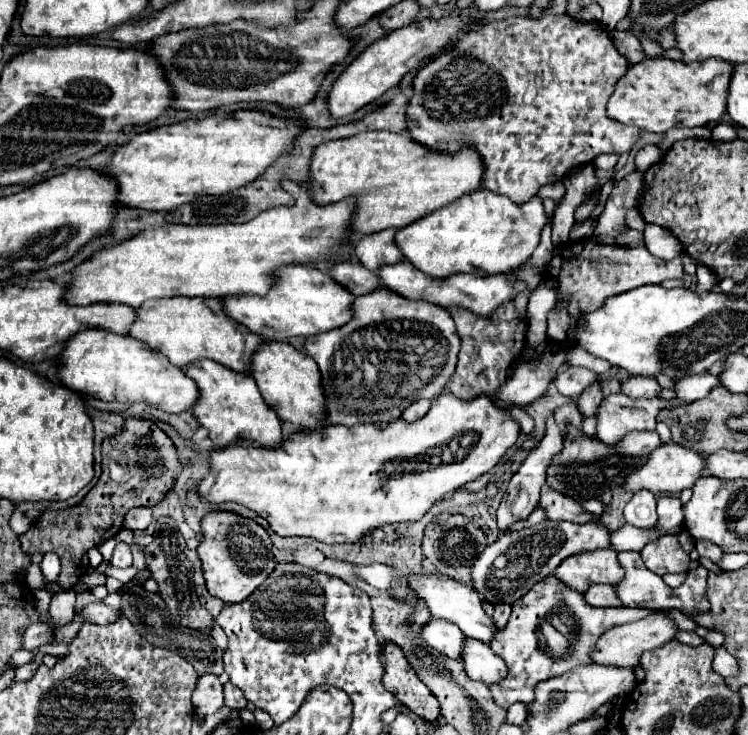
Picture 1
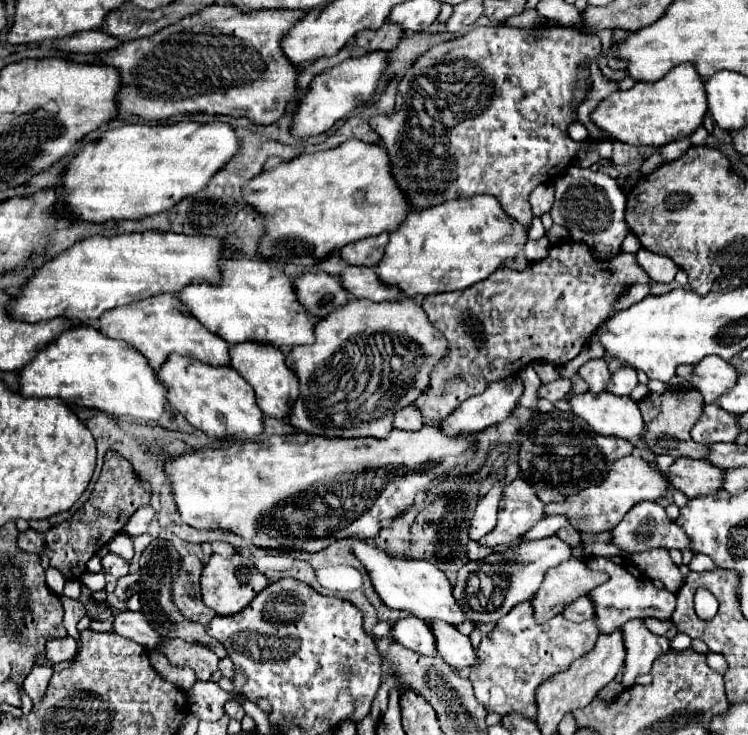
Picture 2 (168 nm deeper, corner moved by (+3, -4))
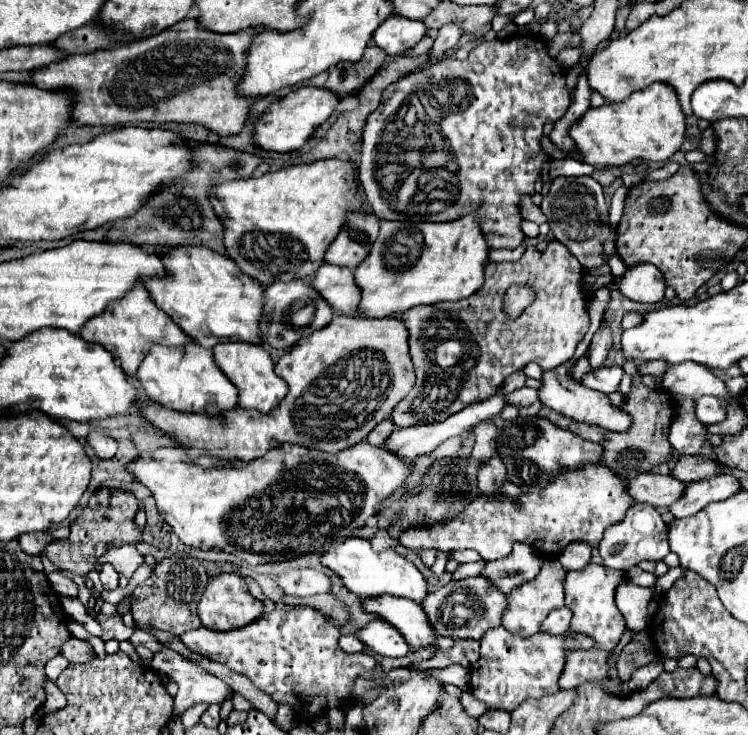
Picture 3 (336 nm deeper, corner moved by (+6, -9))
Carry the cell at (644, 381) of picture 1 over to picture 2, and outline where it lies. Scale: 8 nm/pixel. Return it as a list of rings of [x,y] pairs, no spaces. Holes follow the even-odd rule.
[[[621,366],[615,370],[607,382],[607,390],[617,396],[629,396],[631,390],[637,386],[637,372],[631,370],[631,366]]]

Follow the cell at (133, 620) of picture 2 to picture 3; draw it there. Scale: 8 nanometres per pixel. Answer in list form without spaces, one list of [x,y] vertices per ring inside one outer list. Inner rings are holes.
[[[162,645],[160,651],[154,653],[154,671],[172,677],[178,683],[178,693],[174,697],[174,715],[182,715],[186,709],[198,703],[220,705],[230,691],[226,683],[220,683],[220,679],[204,671],[198,663],[166,645]]]

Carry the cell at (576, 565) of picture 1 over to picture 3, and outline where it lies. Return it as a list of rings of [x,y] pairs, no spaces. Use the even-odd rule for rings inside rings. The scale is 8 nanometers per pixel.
[[[558,559],[544,561],[536,579],[516,587],[516,591],[510,593],[510,599],[508,599],[510,605],[508,605],[508,611],[504,613],[502,625],[508,631],[520,633],[524,637],[526,635],[536,635],[540,631],[542,621],[548,617],[548,613],[566,605],[566,601],[564,601],[564,579],[566,579],[566,573],[564,573],[564,567],[560,565]]]

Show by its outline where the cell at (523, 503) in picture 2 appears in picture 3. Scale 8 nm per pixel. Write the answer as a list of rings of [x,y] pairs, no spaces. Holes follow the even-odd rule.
[[[492,455],[492,459],[484,463],[478,471],[478,489],[486,497],[498,493],[506,481],[508,481],[506,467],[498,455]]]

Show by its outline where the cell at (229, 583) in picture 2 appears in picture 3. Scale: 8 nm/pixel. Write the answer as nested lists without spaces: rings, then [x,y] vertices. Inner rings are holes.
[[[220,573],[220,575],[210,577],[204,589],[204,595],[198,603],[198,615],[200,615],[202,625],[216,631],[230,631],[236,627],[244,627],[252,623],[252,619],[258,619],[258,615],[262,613],[264,613],[264,603],[248,591],[244,579],[236,573]]]

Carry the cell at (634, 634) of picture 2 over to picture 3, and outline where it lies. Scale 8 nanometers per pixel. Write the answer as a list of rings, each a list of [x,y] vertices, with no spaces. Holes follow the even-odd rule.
[[[628,579],[616,591],[616,605],[626,617],[626,627],[632,633],[632,637],[636,637],[640,631],[648,627],[650,617],[646,605],[652,599],[652,593],[654,587],[638,587]]]

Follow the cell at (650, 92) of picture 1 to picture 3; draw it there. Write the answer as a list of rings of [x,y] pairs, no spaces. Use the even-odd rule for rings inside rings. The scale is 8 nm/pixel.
[[[652,83],[620,103],[606,103],[588,109],[570,127],[570,137],[580,149],[584,161],[598,169],[608,165],[626,165],[634,159],[658,163],[668,161],[682,147],[686,137],[686,117],[676,91],[668,83]]]

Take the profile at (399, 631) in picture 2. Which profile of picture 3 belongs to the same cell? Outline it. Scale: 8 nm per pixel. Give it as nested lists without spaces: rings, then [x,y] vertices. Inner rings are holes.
[[[376,619],[372,623],[368,623],[358,637],[364,641],[364,645],[368,649],[372,649],[376,655],[384,655],[384,657],[402,657],[412,653],[412,647],[406,643],[404,635],[400,635],[400,631],[396,631],[396,627],[384,623],[384,619]]]

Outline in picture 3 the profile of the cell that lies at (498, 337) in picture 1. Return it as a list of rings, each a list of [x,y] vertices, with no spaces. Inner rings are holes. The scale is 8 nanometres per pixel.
[[[550,241],[548,249],[542,253],[536,247],[528,247],[524,257],[514,263],[490,261],[486,265],[486,283],[468,299],[418,305],[408,309],[402,317],[410,331],[410,355],[416,367],[416,387],[406,395],[404,401],[400,401],[400,405],[396,405],[396,411],[392,411],[392,421],[396,427],[434,423],[460,411],[460,407],[466,407],[468,403],[488,399],[502,387],[510,373],[522,369],[530,361],[538,363],[546,371],[556,369],[572,359],[578,343],[584,339],[590,327],[588,293],[582,267],[560,241]],[[510,285],[526,285],[536,293],[532,305],[526,307],[516,319],[510,319],[502,307],[504,293]]]

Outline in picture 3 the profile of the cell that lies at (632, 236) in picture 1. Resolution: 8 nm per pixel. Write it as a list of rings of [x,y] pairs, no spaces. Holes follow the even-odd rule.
[[[556,177],[550,183],[548,193],[542,199],[542,211],[548,217],[552,235],[568,247],[568,251],[580,261],[584,269],[596,269],[604,265],[604,243],[616,233],[608,219],[608,205],[604,199],[602,185],[592,177]],[[566,205],[578,205],[576,211]]]

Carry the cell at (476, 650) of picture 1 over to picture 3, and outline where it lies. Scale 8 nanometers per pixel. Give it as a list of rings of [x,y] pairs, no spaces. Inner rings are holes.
[[[382,595],[380,599],[366,599],[362,605],[366,611],[378,613],[384,621],[394,625],[414,649],[438,651],[438,647],[434,647],[438,635],[418,603],[412,603],[410,599]]]

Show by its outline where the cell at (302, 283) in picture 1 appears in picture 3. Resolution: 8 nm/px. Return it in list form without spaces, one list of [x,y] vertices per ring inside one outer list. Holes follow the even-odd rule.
[[[174,247],[170,253],[164,253],[164,261],[172,275],[168,279],[148,279],[146,289],[154,303],[190,337],[206,349],[228,341],[262,345],[260,323],[264,317],[266,287],[242,273],[234,259],[208,251],[206,247]]]

